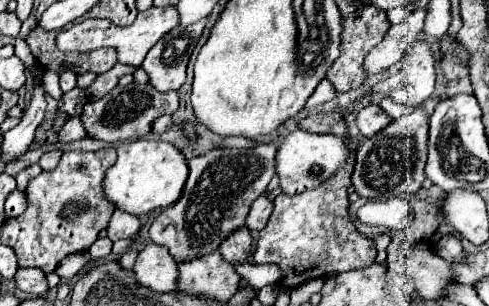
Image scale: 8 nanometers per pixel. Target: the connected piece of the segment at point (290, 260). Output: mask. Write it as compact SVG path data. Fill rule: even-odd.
M353 163L345 165L341 173L325 181L325 185L305 191L301 195L277 195L275 209L267 221L267 227L259 233L255 263L277 263L283 269L281 285L295 289L301 283L317 277L327 277L335 271L363 269L375 263L375 245L357 231L349 217L349 187ZM339 215L339 219L337 219Z

